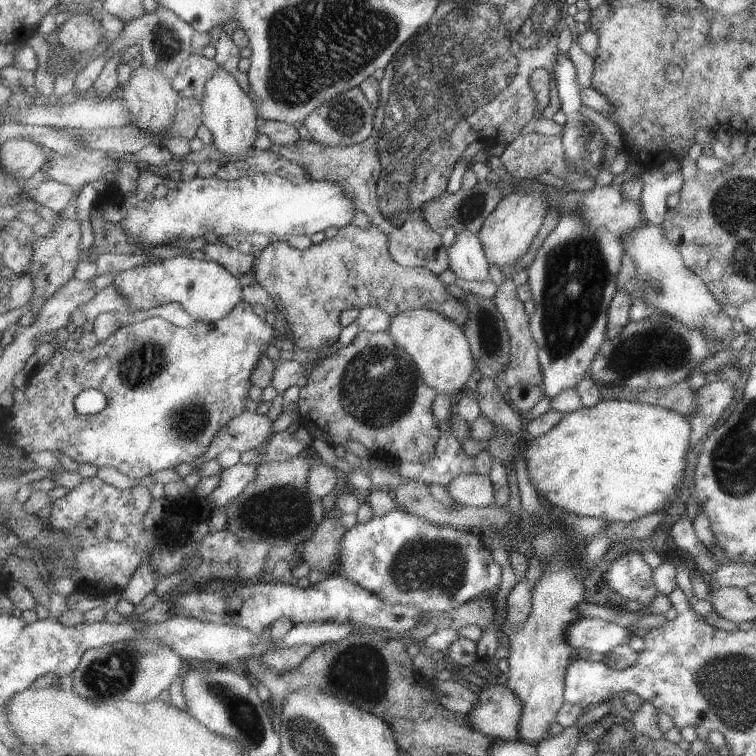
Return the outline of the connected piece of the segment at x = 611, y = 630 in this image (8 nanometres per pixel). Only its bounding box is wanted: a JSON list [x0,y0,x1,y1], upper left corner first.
[569,617,630,652]

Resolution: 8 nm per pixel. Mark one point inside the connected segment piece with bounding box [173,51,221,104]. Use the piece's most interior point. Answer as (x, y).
(192, 81)

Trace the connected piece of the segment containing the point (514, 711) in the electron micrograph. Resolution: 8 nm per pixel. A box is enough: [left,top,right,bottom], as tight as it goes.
[468,683,524,739]

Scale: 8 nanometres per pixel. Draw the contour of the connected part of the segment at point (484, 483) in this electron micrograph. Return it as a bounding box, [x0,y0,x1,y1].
[447,475,496,507]

